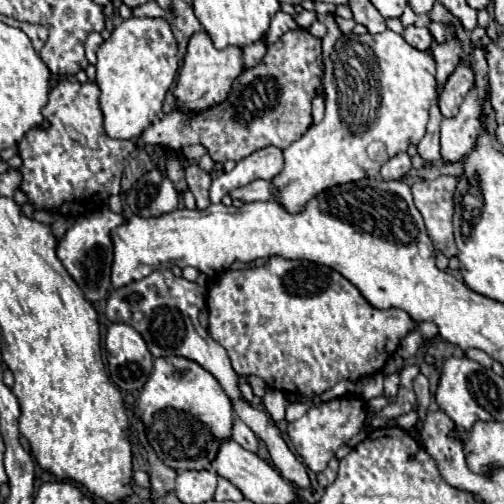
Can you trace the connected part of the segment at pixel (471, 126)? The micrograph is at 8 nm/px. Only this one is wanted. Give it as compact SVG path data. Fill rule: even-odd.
M476 47L474 51L474 71L476 71L476 89L468 93L466 101L460 107L460 113L452 119L442 119L440 127L440 155L448 163L462 161L466 153L474 147L478 127L480 127L480 111L484 105L488 79L486 79L486 59L484 51Z

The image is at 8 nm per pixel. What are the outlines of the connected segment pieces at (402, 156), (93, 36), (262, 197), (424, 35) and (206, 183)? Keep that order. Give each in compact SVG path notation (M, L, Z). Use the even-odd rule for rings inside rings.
M398 153L388 163L384 163L384 167L380 169L380 177L384 181L400 181L410 169L412 169L410 157L406 153Z
M90 33L88 35L88 39L86 39L86 59L90 61L90 65L96 63L96 51L100 49L100 43L104 43L100 33Z
M254 179L252 183L238 187L236 191L230 191L232 199L240 199L242 203L250 203L250 201L270 201L272 199L272 187L270 181L264 179Z
M410 25L410 27L404 29L402 37L404 37L412 47L416 47L418 51L428 51L428 49L430 49L430 43L432 43L432 39L434 39L426 25Z
M188 165L184 169L186 173L186 183L188 183L188 189L194 193L196 197L196 203L198 203L198 209L206 209L210 205L210 199L208 199L208 187L210 187L210 175L206 171L202 171L198 165Z

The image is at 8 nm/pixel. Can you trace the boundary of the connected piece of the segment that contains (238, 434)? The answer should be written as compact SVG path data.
M236 417L236 421L234 421L232 439L234 439L236 443L240 443L244 449L252 451L252 453L258 453L258 451L260 451L260 441L258 441L256 435L252 433L252 429L250 429L246 423L242 423L238 417Z

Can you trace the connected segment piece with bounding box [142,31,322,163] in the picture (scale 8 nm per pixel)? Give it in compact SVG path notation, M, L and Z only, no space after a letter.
M288 31L272 43L256 67L244 69L234 81L226 101L208 107L200 113L190 113L180 107L166 113L158 123L152 123L142 139L150 145L164 145L180 149L184 145L200 143L208 149L214 163L242 161L254 151L276 145L290 147L312 125L312 97L322 81L322 51L320 39L308 31Z

